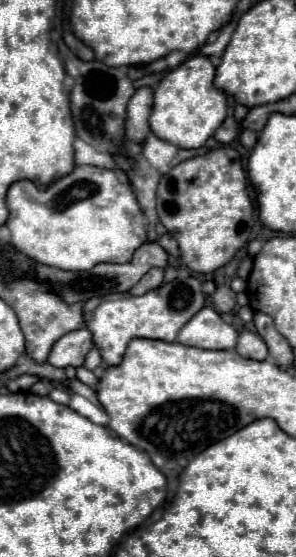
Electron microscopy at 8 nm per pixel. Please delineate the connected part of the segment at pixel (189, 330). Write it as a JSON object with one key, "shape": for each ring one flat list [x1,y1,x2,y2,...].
{"shape":[[204,307,180,329,176,341,200,349,234,349,238,333,212,307]]}

